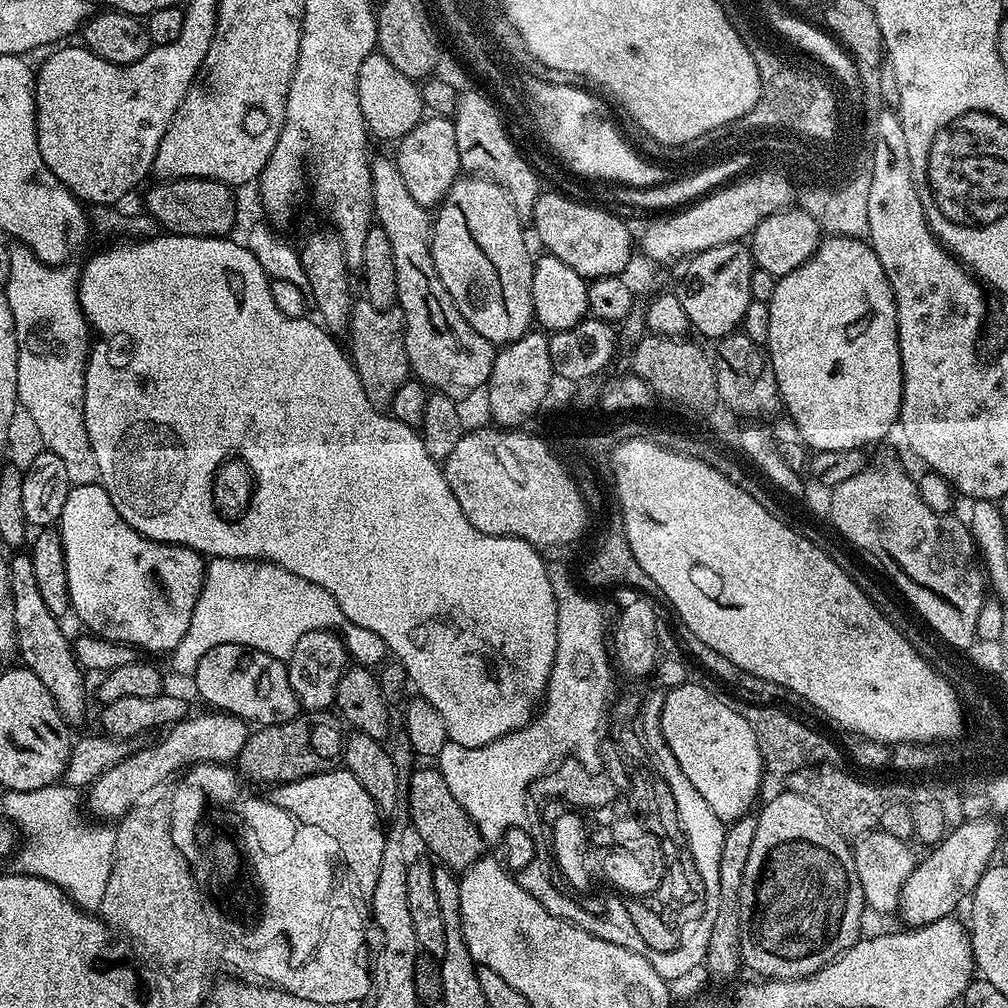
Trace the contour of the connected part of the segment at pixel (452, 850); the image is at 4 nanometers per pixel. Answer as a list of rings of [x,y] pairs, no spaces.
[[[417,767],[410,778],[408,798],[415,835],[420,835],[421,842],[440,859],[437,861],[443,867],[463,870],[485,855],[486,845],[478,826],[474,826],[466,810],[458,806],[458,798],[450,794],[450,786],[446,786],[439,767]]]

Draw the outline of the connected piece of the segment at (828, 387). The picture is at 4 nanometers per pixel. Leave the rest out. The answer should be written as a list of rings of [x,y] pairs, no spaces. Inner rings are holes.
[[[833,236],[821,239],[816,253],[798,270],[779,277],[774,286],[774,298],[768,303],[770,310],[770,334],[766,351],[772,361],[774,378],[778,382],[780,402],[783,411],[792,415],[796,428],[800,431],[799,439],[813,453],[822,451],[867,449],[867,444],[876,444],[891,428],[897,427],[900,419],[900,403],[904,401],[904,375],[900,361],[900,343],[898,342],[898,326],[896,325],[896,303],[890,282],[886,278],[886,270],[882,270],[882,262],[878,262],[878,254],[874,254],[871,243],[867,239],[854,236]]]

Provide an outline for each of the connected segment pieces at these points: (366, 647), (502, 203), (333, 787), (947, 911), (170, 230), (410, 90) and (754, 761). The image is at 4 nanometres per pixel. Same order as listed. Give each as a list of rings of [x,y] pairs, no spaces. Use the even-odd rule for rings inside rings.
[[[221,554],[216,558],[207,561],[204,584],[190,614],[190,626],[186,626],[182,642],[170,653],[174,671],[191,677],[198,662],[202,662],[202,654],[223,644],[244,644],[286,662],[294,646],[298,646],[298,638],[314,630],[335,630],[357,665],[375,669],[389,659],[386,642],[374,630],[350,622],[322,586],[314,586],[314,582],[306,582],[306,578],[298,578],[298,574],[290,574],[290,570],[276,564],[231,560]]]
[[[468,174],[463,178],[457,179],[455,186],[444,195],[444,199],[440,201],[435,209],[432,221],[434,270],[438,270],[438,278],[442,278],[442,286],[446,286],[450,298],[454,298],[462,318],[466,318],[466,322],[470,322],[470,326],[474,330],[478,330],[478,334],[482,334],[482,338],[486,338],[493,346],[503,346],[514,342],[518,338],[522,338],[534,324],[534,317],[532,315],[532,265],[534,263],[534,256],[533,253],[528,253],[528,244],[524,241],[524,228],[520,223],[522,223],[522,217],[516,211],[512,204],[512,199],[508,197],[503,187],[495,184],[492,180],[485,180],[483,176],[475,174]]]
[[[347,770],[323,772],[310,778],[275,785],[270,799],[286,810],[289,815],[302,824],[318,826],[334,838],[340,847],[343,863],[355,880],[357,889],[371,894],[381,869],[385,837],[385,825],[380,825],[382,813],[376,803],[366,794],[362,782]]]
[[[995,819],[987,820],[964,820],[960,825],[953,827],[945,835],[939,844],[931,849],[928,857],[921,859],[917,863],[916,869],[906,878],[902,886],[900,895],[900,906],[898,916],[905,920],[909,929],[921,928],[930,922],[938,922],[938,918],[946,918],[953,915],[960,903],[967,901],[972,895],[972,891],[978,886],[982,874],[993,863],[992,855],[996,852],[996,843],[1000,840],[1000,828],[995,824]]]
[[[170,180],[156,182],[148,192],[146,212],[165,233],[173,236],[214,236],[224,238],[236,224],[233,189],[220,180]]]
[[[373,54],[368,56],[358,66],[358,106],[362,106],[362,118],[369,133],[380,140],[399,140],[414,126],[418,126],[426,116],[426,105],[422,95],[422,88],[417,81],[406,78],[394,62],[384,56]]]
[[[687,682],[676,688],[669,688],[665,694],[665,705],[661,714],[662,738],[674,754],[682,774],[690,778],[694,790],[706,798],[706,806],[718,814],[718,818],[725,822],[731,822],[749,815],[753,811],[752,803],[760,792],[760,779],[765,779],[766,769],[764,760],[758,750],[758,738],[746,722],[743,711],[731,708],[724,700],[719,700],[712,692],[707,692],[700,684]]]

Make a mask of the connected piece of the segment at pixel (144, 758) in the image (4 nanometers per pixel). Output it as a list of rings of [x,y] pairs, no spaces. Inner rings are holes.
[[[204,710],[198,716],[190,714],[185,720],[179,720],[167,729],[168,737],[152,744],[149,748],[129,751],[128,757],[108,768],[87,789],[86,808],[93,812],[97,821],[105,815],[126,814],[129,804],[136,800],[142,792],[156,784],[165,776],[169,769],[174,770],[180,761],[225,761],[231,765],[239,761],[242,746],[246,746],[250,735],[250,725],[247,720],[238,718],[232,712],[219,710]]]

